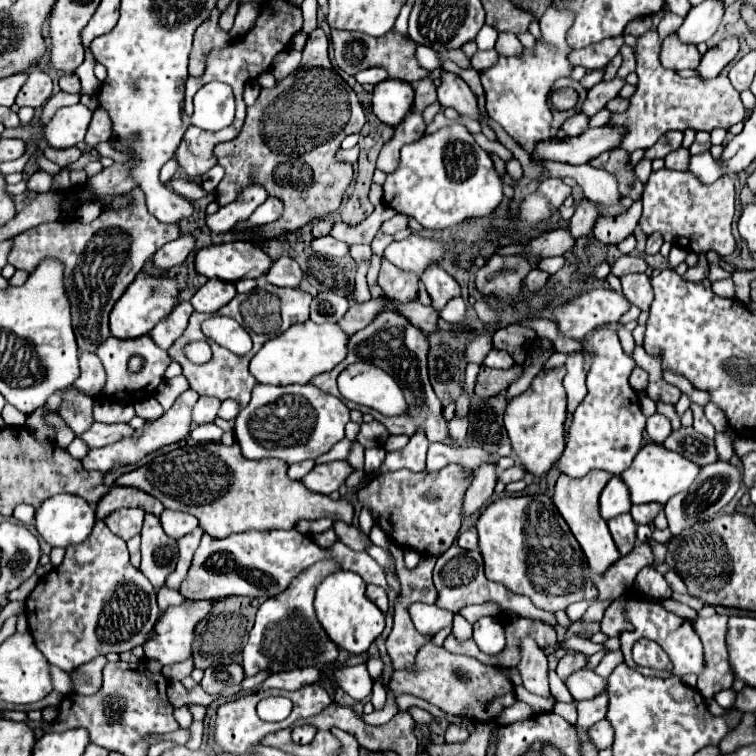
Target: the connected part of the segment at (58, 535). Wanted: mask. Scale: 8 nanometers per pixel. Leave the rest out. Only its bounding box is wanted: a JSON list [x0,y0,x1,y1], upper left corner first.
[34,494,96,548]

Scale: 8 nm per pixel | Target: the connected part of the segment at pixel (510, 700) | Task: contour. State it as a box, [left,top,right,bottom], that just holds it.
[362,642,518,726]

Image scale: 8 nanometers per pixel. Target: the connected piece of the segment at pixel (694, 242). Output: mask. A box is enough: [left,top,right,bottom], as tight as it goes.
[638,168,736,256]

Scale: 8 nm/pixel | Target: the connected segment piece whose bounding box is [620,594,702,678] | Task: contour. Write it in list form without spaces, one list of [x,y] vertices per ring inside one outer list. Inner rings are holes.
[[[630,594],[628,600],[626,600],[626,622],[632,624],[632,630],[624,630],[620,634],[620,642],[622,642],[622,652],[624,652],[624,662],[638,670],[640,674],[644,676],[660,676],[660,678],[668,678],[668,670],[656,670],[656,668],[642,668],[638,664],[634,664],[632,660],[632,644],[640,638],[650,638],[654,642],[658,642],[662,646],[662,650],[668,654],[670,662],[672,662],[672,672],[670,674],[676,674],[676,676],[684,676],[684,674],[700,674],[702,670],[702,642],[698,638],[698,634],[694,632],[692,628],[692,622],[690,620],[684,620],[672,612],[668,612],[658,600],[646,600],[642,596],[636,596],[636,594]]]

